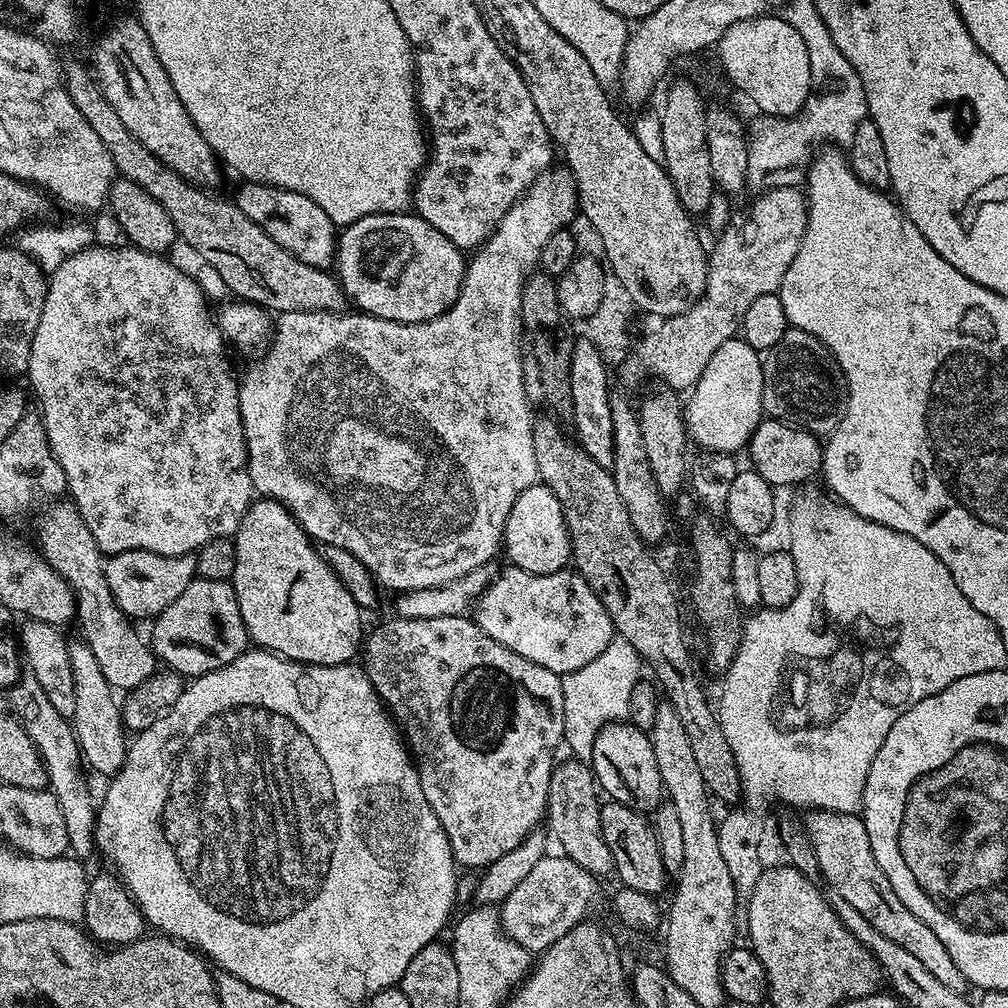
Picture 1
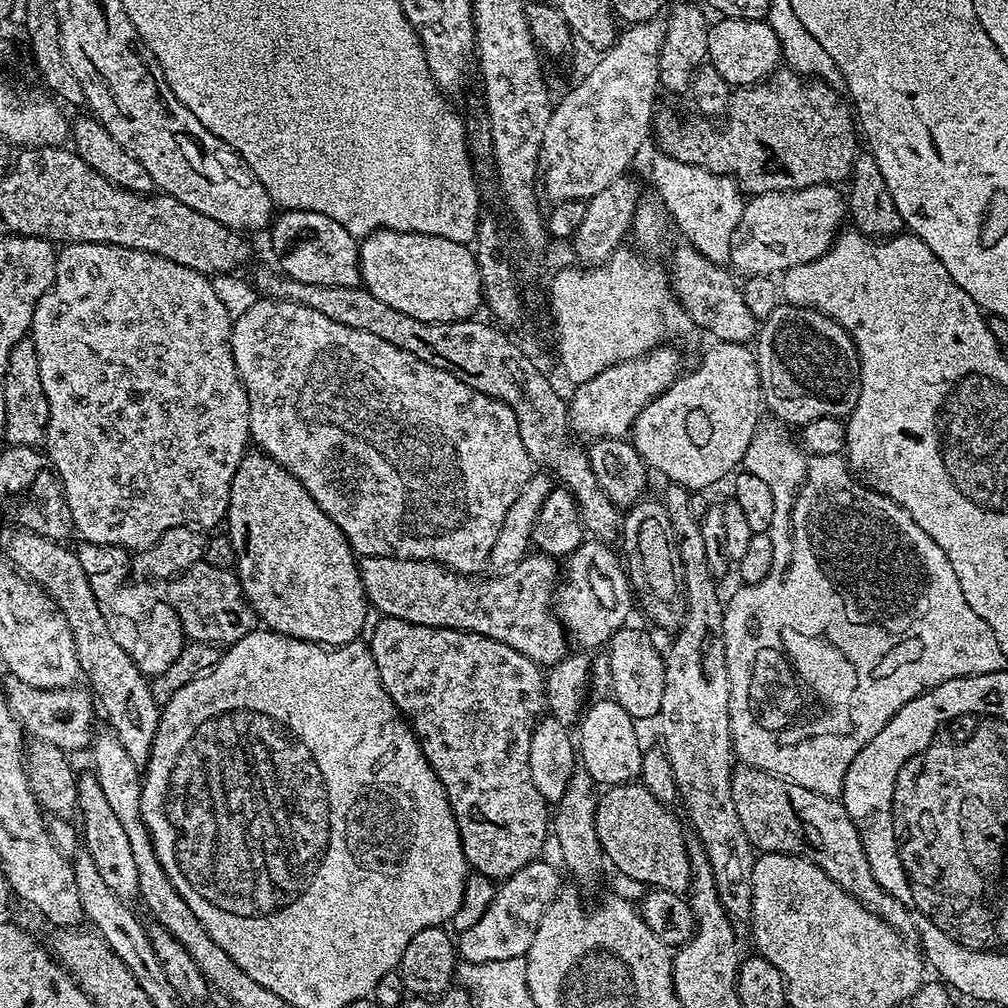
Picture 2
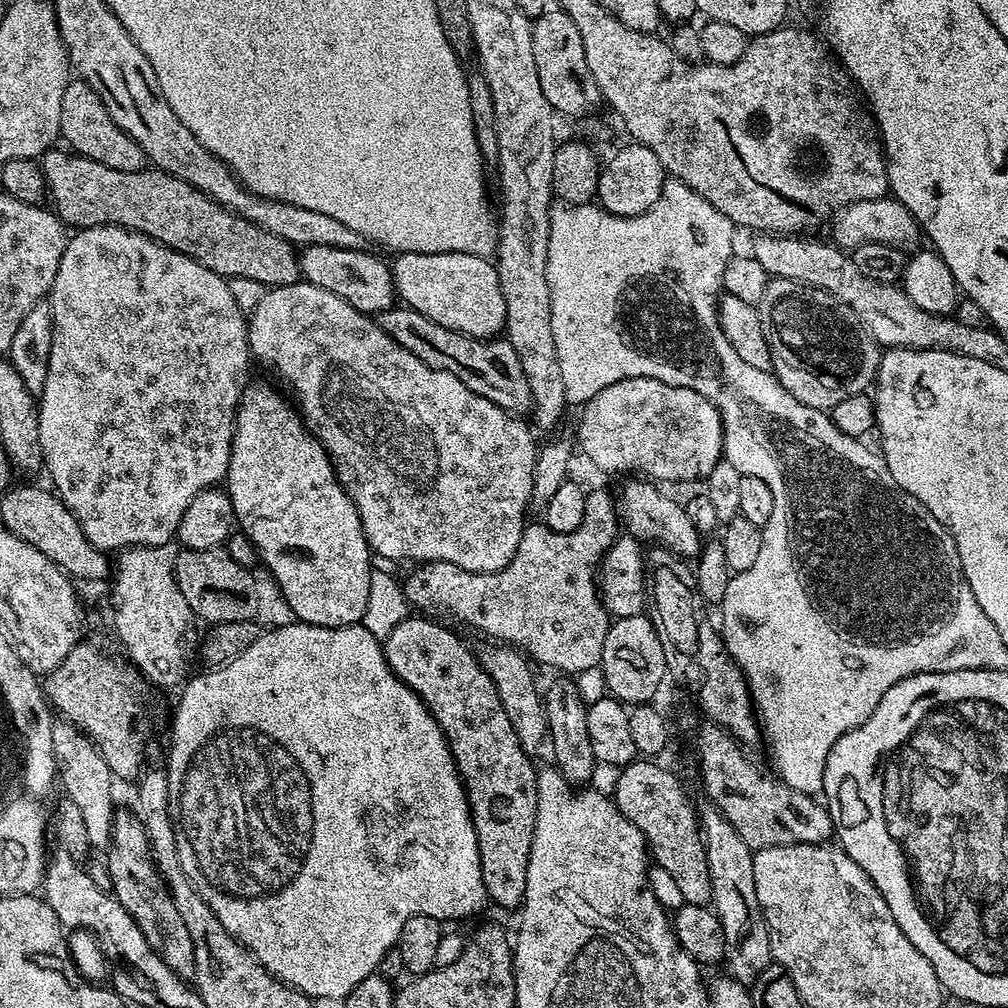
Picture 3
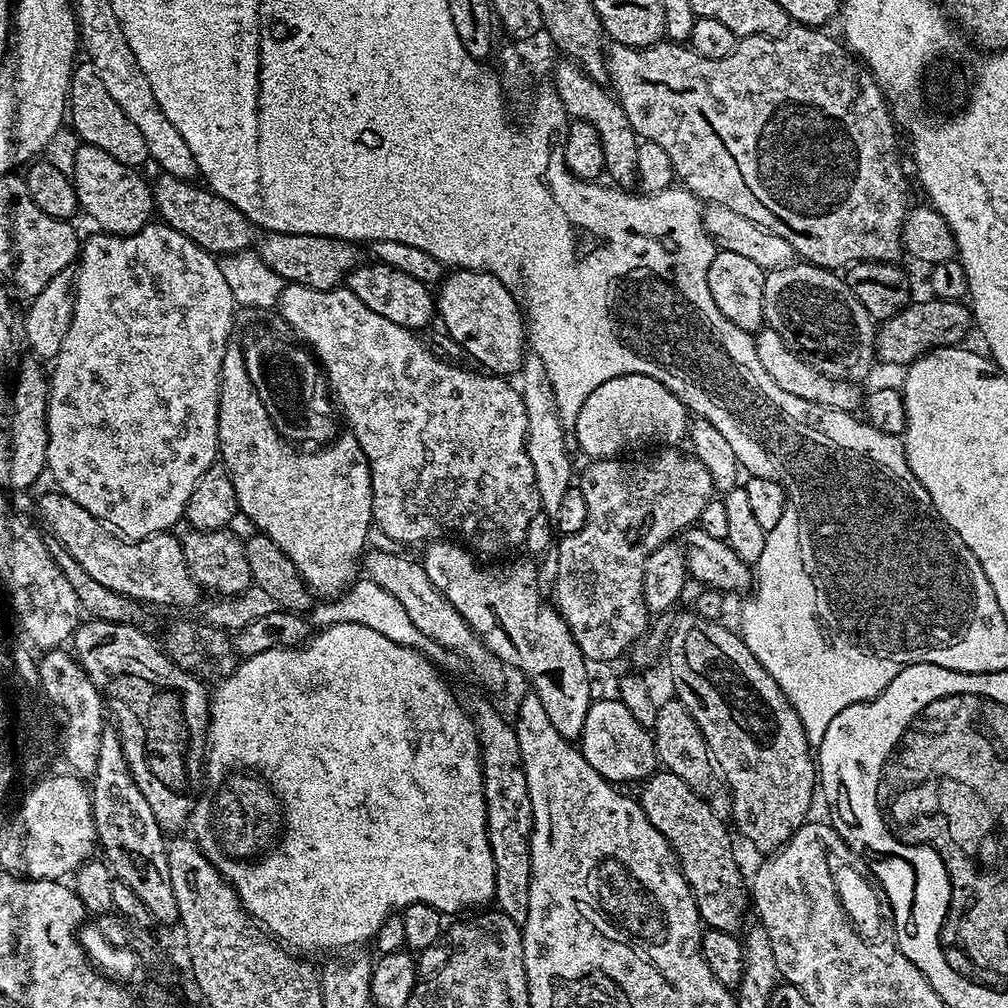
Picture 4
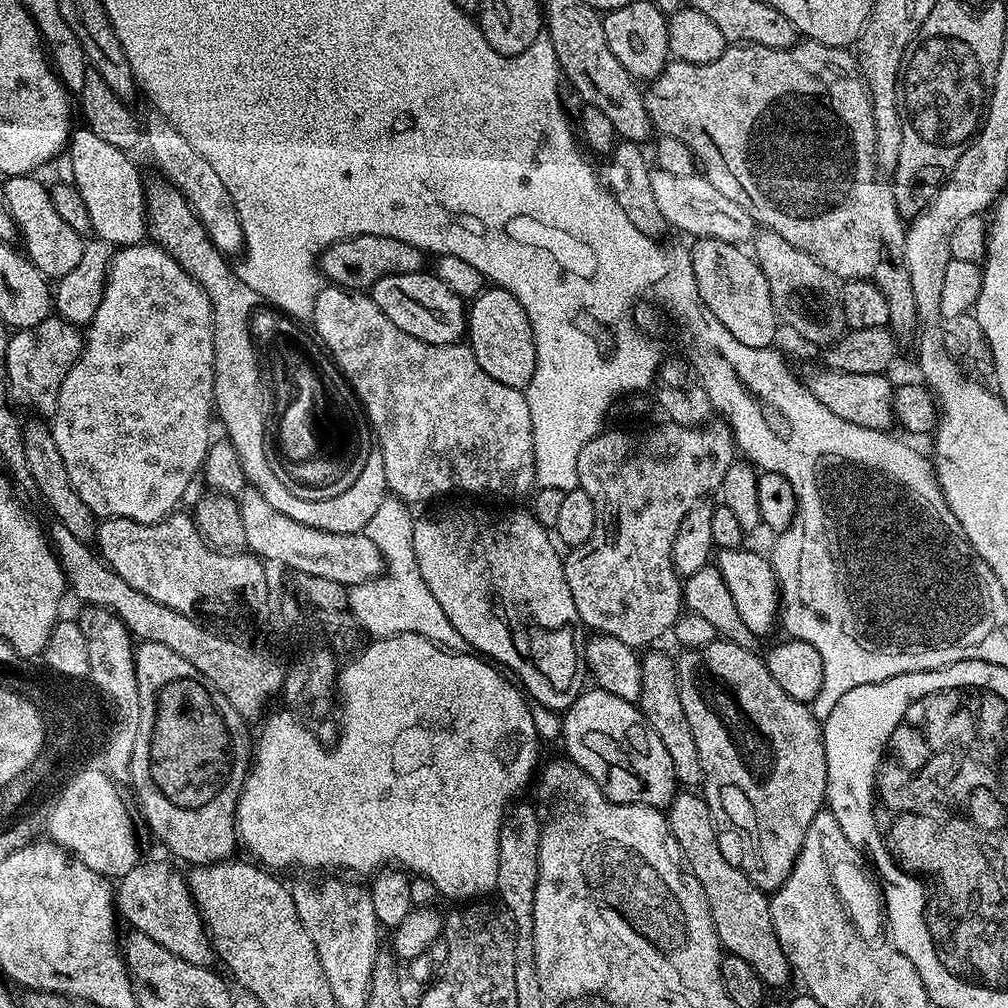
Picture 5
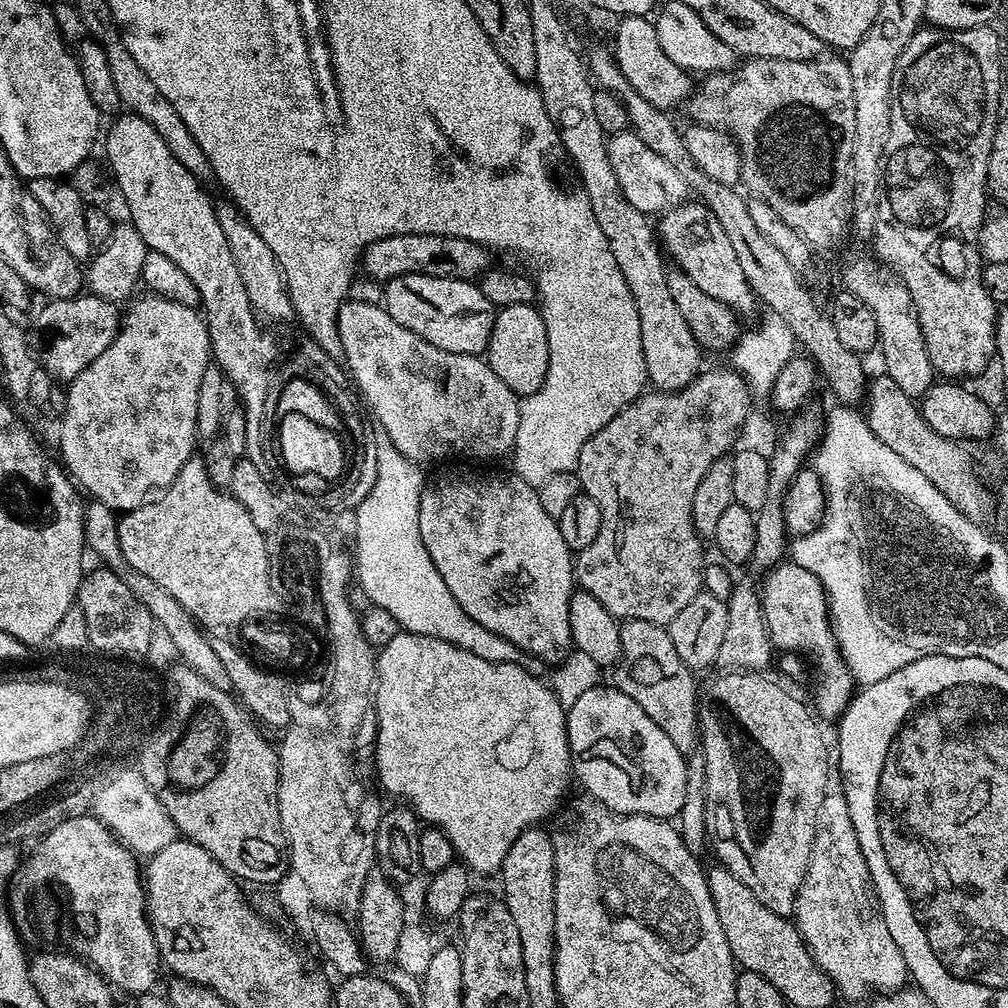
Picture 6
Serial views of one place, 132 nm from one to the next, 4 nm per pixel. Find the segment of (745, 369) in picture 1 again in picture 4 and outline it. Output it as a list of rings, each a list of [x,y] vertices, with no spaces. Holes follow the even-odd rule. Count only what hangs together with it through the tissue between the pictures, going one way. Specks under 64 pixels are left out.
[[[620,375],[590,394],[578,412],[573,435],[589,459],[613,459],[640,444],[676,446],[687,437],[690,414],[680,399],[649,375]]]

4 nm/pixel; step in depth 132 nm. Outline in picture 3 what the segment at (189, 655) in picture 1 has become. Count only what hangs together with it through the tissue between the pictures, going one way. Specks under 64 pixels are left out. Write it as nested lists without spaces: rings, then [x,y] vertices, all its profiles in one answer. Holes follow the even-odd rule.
[[[223,547],[210,550],[184,548],[177,556],[176,580],[183,597],[189,602],[195,615],[209,625],[222,622],[246,622],[256,620],[260,608],[260,592],[249,569],[242,567]]]

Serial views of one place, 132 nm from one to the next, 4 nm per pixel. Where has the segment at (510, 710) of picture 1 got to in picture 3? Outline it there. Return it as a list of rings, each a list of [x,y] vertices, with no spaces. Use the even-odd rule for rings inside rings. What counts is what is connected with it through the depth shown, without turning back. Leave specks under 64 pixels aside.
[[[420,614],[409,615],[398,622],[398,626],[394,626],[394,630],[390,630],[388,637],[382,641],[384,657],[397,678],[420,695],[421,702],[438,722],[452,751],[456,769],[464,782],[464,791],[468,794],[468,808],[472,811],[472,825],[478,838],[482,882],[488,900],[500,908],[516,910],[524,902],[526,866],[530,862],[530,846],[534,842],[534,822],[538,810],[537,769],[522,750],[518,734],[502,708],[494,682],[481,666],[479,657],[471,653],[450,629],[435,622],[440,623]]]

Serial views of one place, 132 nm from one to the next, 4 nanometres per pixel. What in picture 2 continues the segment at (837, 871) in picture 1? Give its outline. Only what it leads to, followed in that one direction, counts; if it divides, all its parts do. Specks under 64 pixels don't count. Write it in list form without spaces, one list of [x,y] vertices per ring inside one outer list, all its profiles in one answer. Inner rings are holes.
[[[747,766],[733,767],[732,797],[734,810],[738,810],[738,818],[742,821],[742,830],[746,830],[746,838],[750,838],[753,849],[791,852],[794,856],[804,857],[834,878],[842,890],[862,902],[866,910],[882,918],[882,922],[889,924],[901,936],[908,938],[915,933],[910,910],[906,910],[906,906],[895,900],[874,878],[862,838],[839,799],[814,794],[814,790],[806,790],[780,776]]]

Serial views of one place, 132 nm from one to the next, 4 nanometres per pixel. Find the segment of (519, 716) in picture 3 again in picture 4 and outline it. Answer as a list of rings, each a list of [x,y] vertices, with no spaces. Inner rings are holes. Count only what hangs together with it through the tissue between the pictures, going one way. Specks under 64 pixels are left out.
[[[373,547],[363,553],[362,572],[367,579],[382,586],[386,594],[402,602],[402,610],[410,614],[410,622],[418,626],[418,630],[422,630],[422,634],[427,636],[431,643],[440,644],[463,657],[486,687],[500,688],[507,682],[509,673],[506,671],[506,665],[480,641],[466,618],[462,618],[462,614],[458,614],[458,610],[450,606],[450,602],[436,589],[434,582],[426,578],[426,570],[419,559],[411,560],[408,556],[399,556],[396,550]]]

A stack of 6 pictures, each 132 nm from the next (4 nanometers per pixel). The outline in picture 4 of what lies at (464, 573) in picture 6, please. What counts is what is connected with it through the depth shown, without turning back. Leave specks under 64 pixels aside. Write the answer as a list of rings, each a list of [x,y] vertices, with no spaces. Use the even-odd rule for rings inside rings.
[[[437,538],[423,549],[424,556],[422,555],[422,563],[426,570],[426,578],[430,578],[430,582],[434,582],[436,589],[446,597],[450,602],[450,606],[454,606],[454,610],[458,610],[458,614],[462,614],[462,618],[466,618],[466,622],[474,630],[474,634],[478,634],[478,638],[484,645],[496,655],[501,662],[504,663],[509,669],[520,668],[520,672],[529,680],[531,691],[538,694],[538,698],[542,698],[542,707],[546,709],[546,714],[550,718],[550,722],[554,726],[554,730],[558,730],[558,734],[562,734],[562,738],[571,740],[573,742],[579,741],[582,734],[582,726],[586,726],[586,714],[588,707],[591,706],[594,699],[592,693],[592,684],[588,681],[588,668],[589,665],[584,659],[582,650],[578,650],[578,642],[574,642],[574,638],[570,634],[570,630],[566,626],[566,622],[560,616],[560,610],[556,607],[555,603],[544,601],[544,596],[540,593],[540,576],[536,573],[536,564],[532,560],[512,560],[509,564],[492,564],[496,562],[484,562],[488,564],[476,564],[477,557],[463,543],[455,542],[451,544],[451,539]]]

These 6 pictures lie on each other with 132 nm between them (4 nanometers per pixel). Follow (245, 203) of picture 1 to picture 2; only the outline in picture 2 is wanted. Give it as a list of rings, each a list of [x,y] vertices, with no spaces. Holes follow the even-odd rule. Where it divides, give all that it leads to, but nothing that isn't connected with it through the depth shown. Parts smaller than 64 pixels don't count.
[[[284,210],[273,219],[270,225],[272,232],[272,252],[280,259],[279,271],[287,276],[289,280],[306,282],[310,286],[350,286],[351,288],[361,287],[360,276],[360,246],[357,237],[346,230],[334,218],[326,218],[326,214],[307,212],[306,210]]]

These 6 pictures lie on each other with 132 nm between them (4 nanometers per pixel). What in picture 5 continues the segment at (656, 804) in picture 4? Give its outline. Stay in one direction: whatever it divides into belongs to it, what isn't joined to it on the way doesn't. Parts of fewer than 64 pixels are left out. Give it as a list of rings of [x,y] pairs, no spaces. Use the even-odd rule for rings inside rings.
[[[692,790],[677,791],[666,809],[666,815],[670,830],[684,855],[684,863],[688,865],[688,871],[694,874],[694,878],[698,878],[706,894],[721,949],[750,962],[750,966],[754,966],[754,974],[758,974],[758,978],[769,989],[782,987],[788,979],[793,979],[794,973],[774,934],[769,897],[756,888],[754,882],[750,882],[746,874],[742,874],[740,868],[726,862],[722,855],[722,846],[718,846],[716,823],[703,795]]]

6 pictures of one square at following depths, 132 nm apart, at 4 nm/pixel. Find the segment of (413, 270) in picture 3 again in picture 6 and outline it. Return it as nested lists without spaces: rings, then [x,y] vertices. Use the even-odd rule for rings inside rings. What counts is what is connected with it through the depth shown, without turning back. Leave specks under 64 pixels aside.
[[[519,304],[499,309],[494,322],[494,330],[490,334],[490,342],[486,353],[488,365],[523,398],[534,394],[546,382],[546,374],[550,366],[550,338],[546,338],[546,322],[542,318],[539,307],[532,304]]]

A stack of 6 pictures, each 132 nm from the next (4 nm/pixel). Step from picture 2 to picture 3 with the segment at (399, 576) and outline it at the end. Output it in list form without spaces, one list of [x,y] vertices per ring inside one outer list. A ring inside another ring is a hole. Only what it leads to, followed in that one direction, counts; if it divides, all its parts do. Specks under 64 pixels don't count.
[[[604,488],[594,490],[586,498],[586,514],[582,514],[582,526],[578,526],[578,530],[559,532],[558,530],[550,530],[542,522],[536,522],[536,524],[532,524],[532,522],[525,523],[524,533],[518,542],[518,550],[514,550],[514,558],[501,572],[471,572],[470,570],[462,570],[450,562],[442,562],[441,560],[429,560],[421,563],[419,566],[413,567],[416,569],[408,577],[403,577],[404,599],[408,601],[413,609],[419,610],[421,613],[435,614],[437,617],[449,616],[450,619],[457,620],[460,624],[469,624],[472,628],[481,628],[489,636],[489,641],[509,645],[527,654],[537,665],[540,663],[545,664],[548,668],[557,668],[560,671],[557,673],[560,674],[580,673],[586,670],[589,665],[599,665],[603,658],[603,642],[606,640],[607,630],[610,625],[610,613],[604,607],[602,597],[598,591],[598,565],[604,559],[604,553],[616,541],[618,535],[616,524],[618,528],[618,508],[614,503],[613,493],[611,496],[608,490]]]

